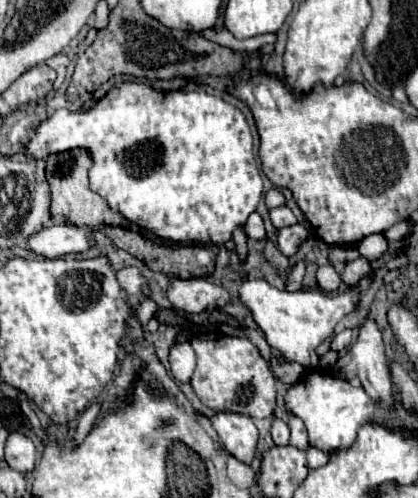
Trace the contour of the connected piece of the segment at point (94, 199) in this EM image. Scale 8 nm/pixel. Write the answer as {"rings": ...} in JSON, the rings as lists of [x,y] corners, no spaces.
{"rings":[[[73,149],[73,151],[63,151],[63,153],[55,153],[47,157],[47,181],[51,185],[51,215],[63,215],[67,217],[69,223],[77,225],[77,227],[93,227],[99,229],[101,225],[121,225],[130,229],[131,223],[125,221],[125,217],[121,217],[121,213],[113,211],[107,201],[93,193],[89,187],[89,169],[93,165],[93,159],[89,155],[89,151],[85,149]]]}

